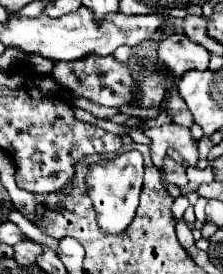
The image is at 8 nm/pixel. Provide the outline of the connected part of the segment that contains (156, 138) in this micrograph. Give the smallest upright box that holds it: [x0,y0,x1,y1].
[144,123,200,198]

